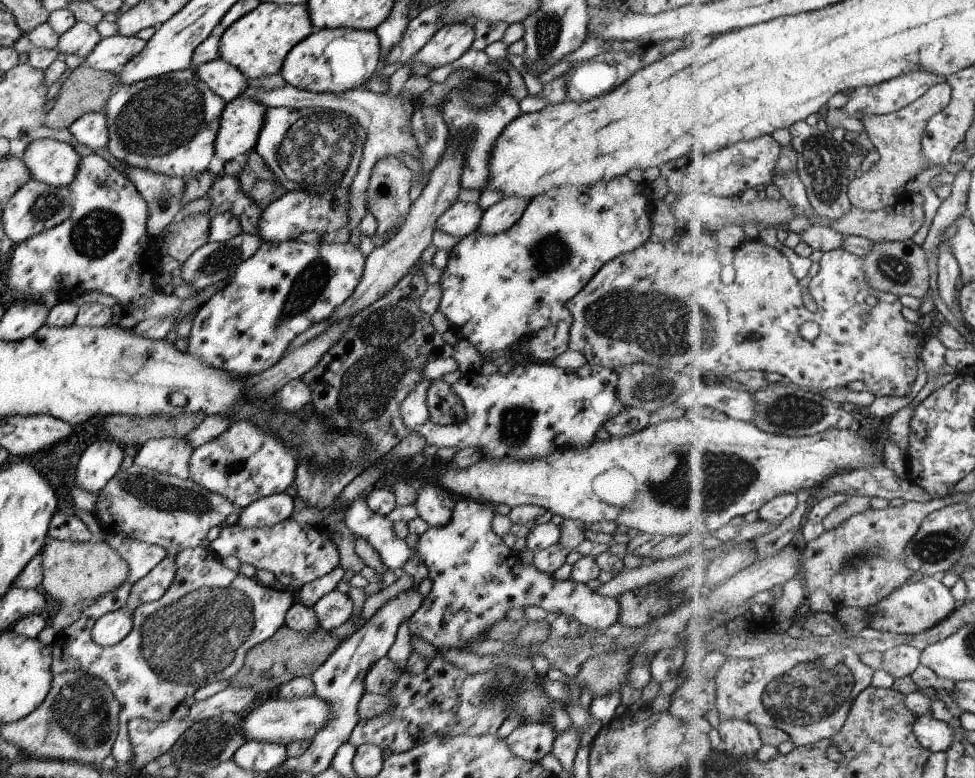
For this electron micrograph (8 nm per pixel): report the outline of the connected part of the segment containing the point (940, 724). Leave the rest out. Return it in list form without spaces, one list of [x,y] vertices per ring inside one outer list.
[[[931,714],[918,717],[914,731],[919,742],[932,753],[947,751],[956,737],[956,730],[947,721],[934,719]]]

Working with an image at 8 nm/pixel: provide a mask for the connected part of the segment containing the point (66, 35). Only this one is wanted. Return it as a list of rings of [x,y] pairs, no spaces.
[[[75,21],[63,34],[58,36],[56,49],[66,56],[75,54],[85,58],[101,40],[94,26],[83,21]]]

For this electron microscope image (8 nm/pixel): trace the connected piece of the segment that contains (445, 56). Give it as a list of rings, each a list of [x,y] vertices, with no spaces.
[[[447,23],[423,45],[411,61],[418,60],[434,68],[451,64],[470,48],[474,27],[467,23]]]

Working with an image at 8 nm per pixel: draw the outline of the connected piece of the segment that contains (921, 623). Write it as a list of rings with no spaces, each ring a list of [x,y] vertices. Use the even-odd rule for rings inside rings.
[[[921,576],[917,582],[906,583],[894,590],[877,606],[865,610],[869,610],[873,614],[870,626],[878,631],[899,633],[900,635],[918,635],[936,627],[941,621],[945,621],[958,606],[952,589],[947,588],[940,581],[939,576]]]

